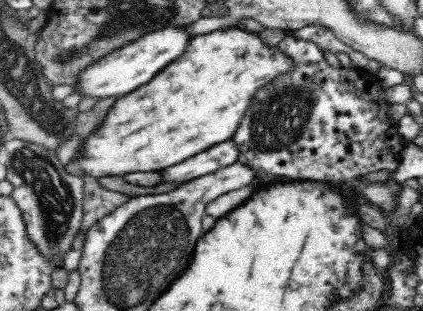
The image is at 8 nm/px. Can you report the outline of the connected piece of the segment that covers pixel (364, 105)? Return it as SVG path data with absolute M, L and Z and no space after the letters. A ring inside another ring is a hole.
M290 34L278 41L276 49L285 55L291 68L279 73L262 85L240 120L239 126L230 137L238 147L237 163L249 167L252 172L262 172L274 176L277 180L312 179L330 182L354 191L362 202L384 213L392 213L398 207L400 194L404 186L396 179L397 164L401 161L403 137L398 132L398 121L390 116L390 101L386 87L377 74L362 71L355 67L335 67L326 60L324 52L316 43L305 41ZM388 171L388 179L378 183L363 179L373 173Z

